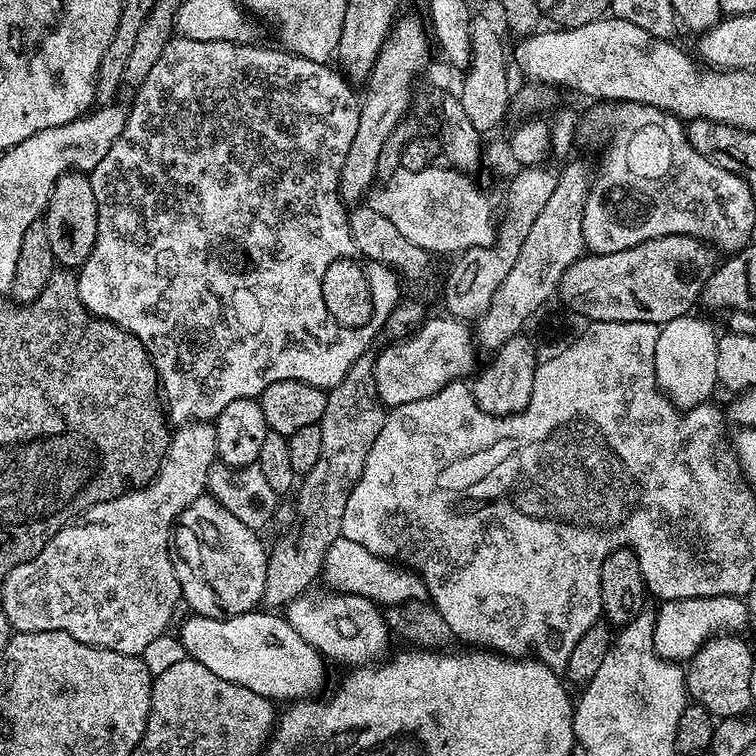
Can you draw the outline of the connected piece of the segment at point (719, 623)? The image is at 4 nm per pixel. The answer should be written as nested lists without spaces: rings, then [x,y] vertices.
[[[707,596],[706,598],[686,598],[666,600],[655,609],[654,650],[664,660],[688,662],[713,636],[720,634],[740,634],[750,623],[748,605],[738,596]]]

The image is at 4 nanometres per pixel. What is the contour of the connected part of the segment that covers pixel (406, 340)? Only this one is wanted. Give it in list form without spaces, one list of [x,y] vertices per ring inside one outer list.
[[[447,314],[436,316],[433,320],[425,319],[403,338],[393,340],[396,341],[386,345],[374,356],[376,389],[380,401],[389,409],[432,396],[446,385],[464,378],[468,371],[471,373],[477,367],[478,348],[474,343],[473,329],[465,321]]]

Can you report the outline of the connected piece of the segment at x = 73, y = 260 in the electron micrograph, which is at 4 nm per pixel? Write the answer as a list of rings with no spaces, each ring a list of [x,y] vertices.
[[[75,170],[64,172],[50,194],[42,223],[57,265],[64,270],[79,270],[90,258],[98,234],[98,202],[94,198],[91,175]]]

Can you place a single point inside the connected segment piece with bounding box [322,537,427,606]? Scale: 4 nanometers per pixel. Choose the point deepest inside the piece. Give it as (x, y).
(348, 567)

